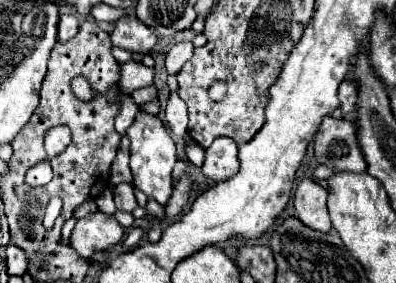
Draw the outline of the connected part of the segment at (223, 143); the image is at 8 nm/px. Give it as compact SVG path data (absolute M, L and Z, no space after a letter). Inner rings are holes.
M217 137L213 145L207 149L207 157L201 169L209 179L217 183L233 177L239 169L237 143L229 137Z

